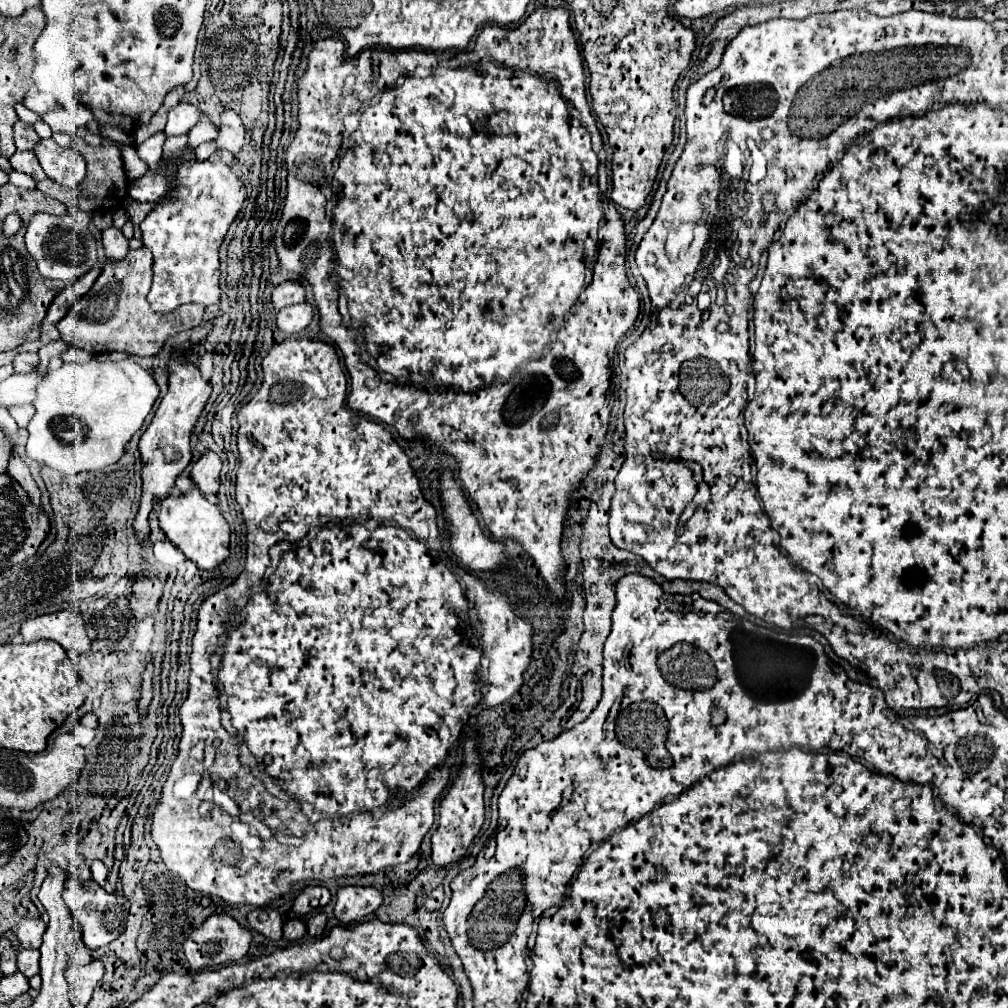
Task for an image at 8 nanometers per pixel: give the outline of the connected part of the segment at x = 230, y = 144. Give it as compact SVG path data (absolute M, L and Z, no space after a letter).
M224 108L220 114L220 126L218 126L218 148L224 148L232 154L236 154L244 144L244 126L238 116L234 116L232 108Z

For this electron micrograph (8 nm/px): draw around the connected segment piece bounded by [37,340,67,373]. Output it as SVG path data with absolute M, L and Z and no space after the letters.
M62 340L52 341L49 344L43 346L39 351L38 355L40 358L40 363L37 367L40 373L45 373L47 371L50 359L55 356L61 356L62 352L66 350L67 344Z

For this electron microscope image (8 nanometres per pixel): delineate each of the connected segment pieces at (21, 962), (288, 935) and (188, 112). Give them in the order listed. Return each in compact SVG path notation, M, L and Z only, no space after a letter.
M20 950L18 952L18 970L26 978L36 976L38 974L38 958L40 958L38 950Z
M290 918L284 924L284 938L288 942L298 942L306 936L306 922L302 918Z
M178 104L168 112L168 124L164 128L166 138L188 134L200 120L200 110L190 104Z

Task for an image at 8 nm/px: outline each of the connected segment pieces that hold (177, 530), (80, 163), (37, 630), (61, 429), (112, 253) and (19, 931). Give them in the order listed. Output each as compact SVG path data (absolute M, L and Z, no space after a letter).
M196 484L186 494L166 496L162 500L158 520L160 520L160 528L166 534L166 538L170 542L174 542L174 546L180 548L186 554L186 558L190 558L198 568L212 570L228 558L228 544L230 544L228 522L224 520L220 508L216 504L208 502L200 494Z
M48 138L48 140L40 140L34 152L48 178L68 188L78 188L84 182L86 160L78 150L60 148L52 138Z
M60 610L54 614L36 616L22 624L24 642L34 642L38 638L50 638L60 642L66 650L76 650L78 654L90 648L90 640L86 636L84 620L76 610Z
M132 358L120 362L88 360L82 364L78 362L62 364L58 370L50 370L48 376L38 386L38 398L34 402L36 414L28 424L30 438L26 444L26 454L36 462L38 458L42 458L40 464L52 466L64 476L102 470L122 458L126 442L134 436L134 432L142 428L158 396L160 396L160 388L154 382L152 374L142 366L138 366Z
M110 226L110 228L102 230L102 244L104 244L104 250L106 250L108 258L120 260L124 256L124 252L128 252L128 240L120 232L120 228L116 228L116 226Z
M24 918L16 926L16 936L18 936L22 948L40 948L44 932L46 932L46 924L40 918L36 918L36 920Z

